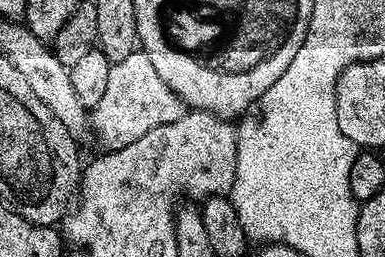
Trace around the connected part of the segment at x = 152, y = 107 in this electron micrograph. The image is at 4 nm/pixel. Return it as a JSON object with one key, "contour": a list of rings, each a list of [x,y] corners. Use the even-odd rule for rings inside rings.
{"contour":[[[137,48],[126,60],[118,60],[110,68],[106,93],[102,100],[90,111],[90,130],[98,141],[104,145],[105,151],[121,150],[126,144],[134,144],[138,136],[146,136],[150,128],[158,128],[162,124],[174,124],[186,113],[184,102],[158,76],[154,64],[150,64],[150,56]]]}

